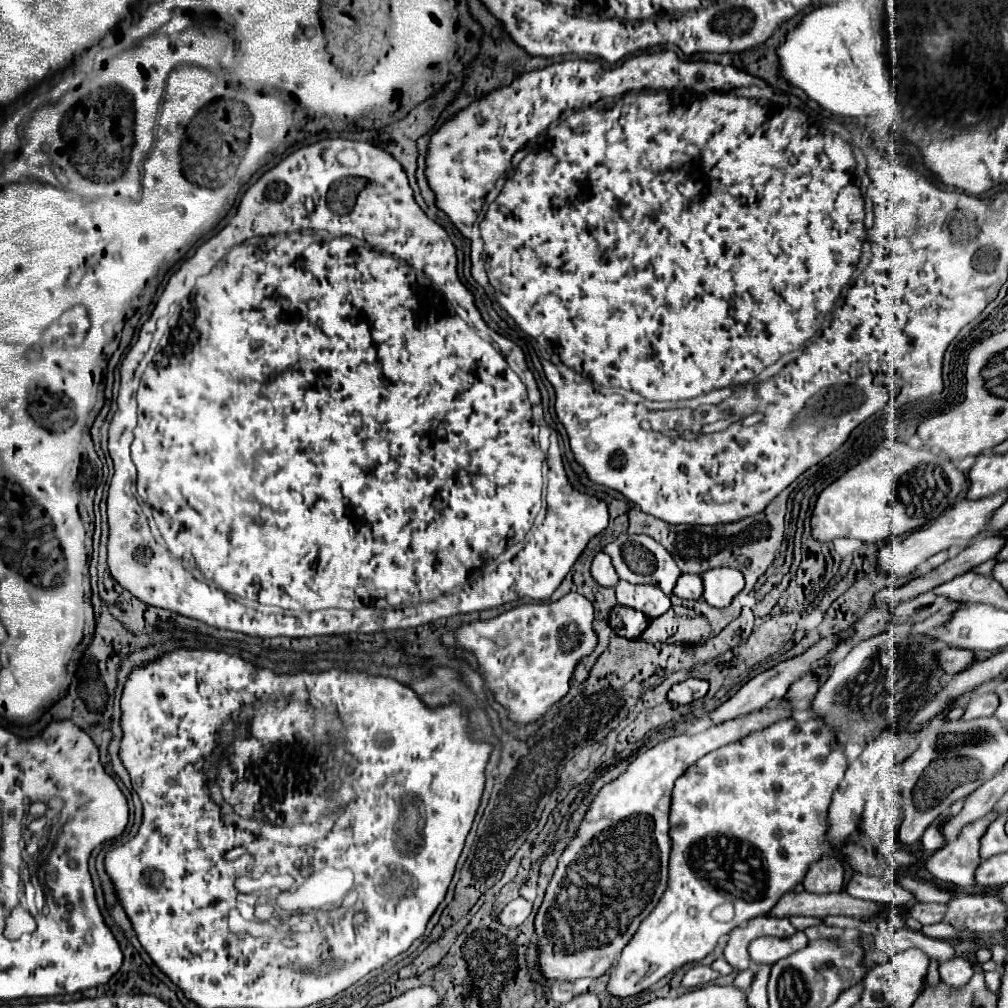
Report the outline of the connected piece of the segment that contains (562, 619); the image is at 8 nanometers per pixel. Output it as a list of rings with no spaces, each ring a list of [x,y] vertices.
[[[571,591],[555,603],[525,603],[507,613],[501,613],[493,619],[477,619],[461,623],[457,629],[449,629],[441,635],[441,645],[451,649],[461,649],[471,653],[479,663],[481,679],[487,691],[493,693],[493,699],[507,711],[507,719],[515,725],[529,725],[541,719],[549,707],[559,703],[569,691],[569,679],[573,677],[575,667],[591,655],[599,639],[593,631],[593,605],[583,595]]]

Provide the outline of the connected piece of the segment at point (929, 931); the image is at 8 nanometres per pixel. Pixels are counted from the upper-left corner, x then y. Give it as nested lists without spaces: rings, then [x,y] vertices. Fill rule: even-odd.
[[[935,923],[935,925],[925,925],[921,929],[927,937],[933,937],[933,939],[953,939],[957,937],[957,929],[953,929],[953,925],[945,925],[945,923]]]

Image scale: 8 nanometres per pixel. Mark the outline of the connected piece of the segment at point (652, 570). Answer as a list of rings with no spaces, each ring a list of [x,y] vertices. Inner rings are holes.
[[[619,535],[603,551],[607,555],[611,555],[613,567],[617,571],[619,579],[623,579],[627,583],[637,583],[637,585],[657,583],[657,587],[665,595],[673,593],[673,587],[675,587],[675,583],[677,583],[677,579],[681,575],[681,569],[677,567],[677,563],[669,555],[669,551],[661,543],[657,543],[655,539],[651,539],[647,535]]]

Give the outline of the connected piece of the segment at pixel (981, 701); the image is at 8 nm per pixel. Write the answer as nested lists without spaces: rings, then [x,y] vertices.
[[[985,693],[985,695],[973,697],[973,699],[967,703],[967,709],[965,709],[963,719],[975,719],[975,717],[993,715],[995,709],[997,709],[997,705],[999,705],[999,697],[997,697],[995,693]]]

